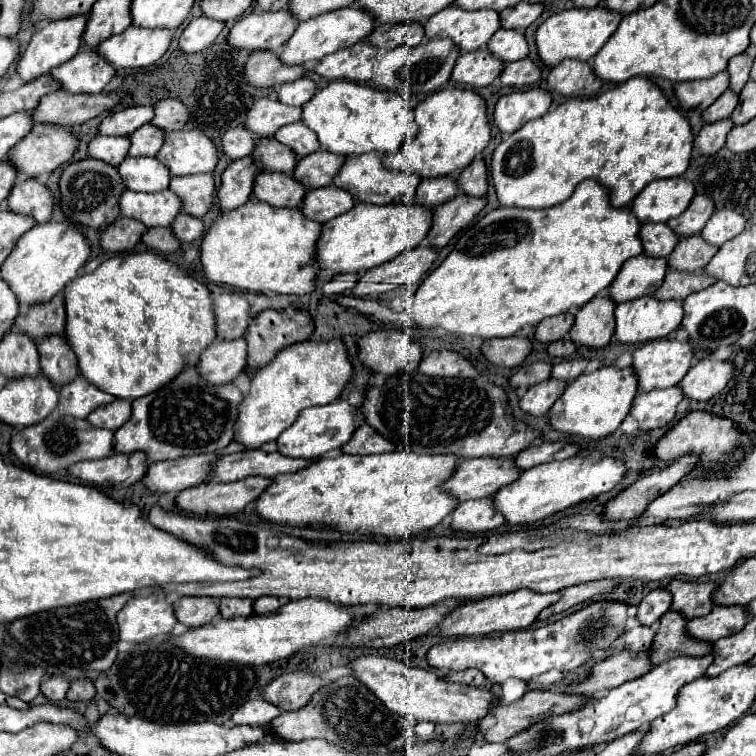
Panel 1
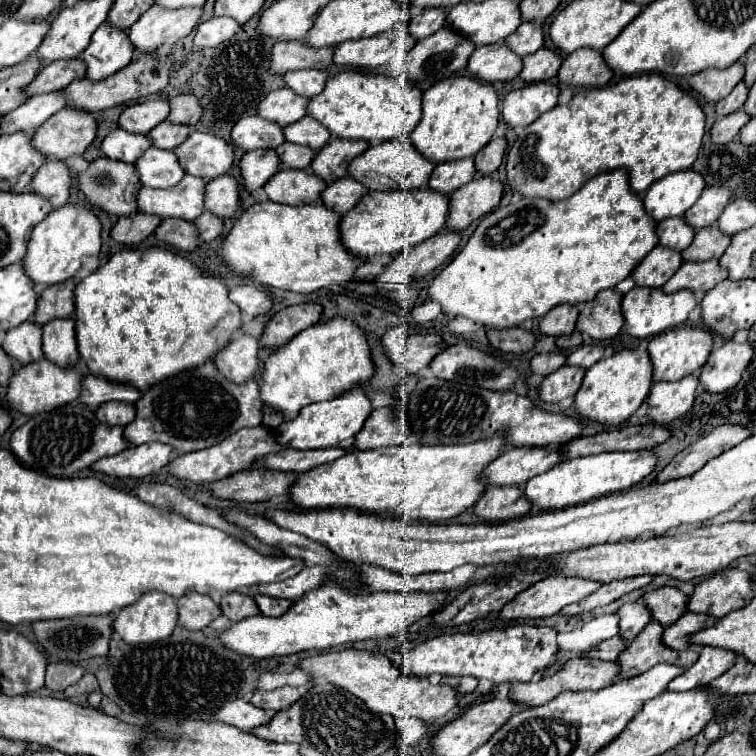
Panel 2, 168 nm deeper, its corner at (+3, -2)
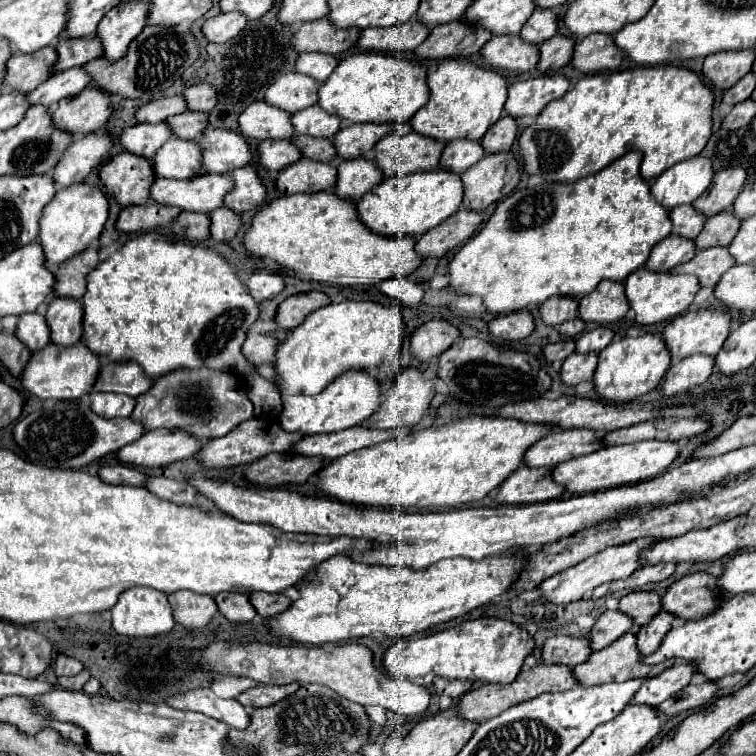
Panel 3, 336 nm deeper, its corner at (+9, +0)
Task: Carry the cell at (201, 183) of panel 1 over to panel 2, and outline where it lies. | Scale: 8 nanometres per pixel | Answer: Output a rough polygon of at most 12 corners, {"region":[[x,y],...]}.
{"region":[[238,180],[206,182],[206,210],[232,218],[240,206]]}

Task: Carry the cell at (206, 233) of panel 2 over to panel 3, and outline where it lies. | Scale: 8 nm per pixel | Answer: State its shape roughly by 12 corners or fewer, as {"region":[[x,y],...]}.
{"region":[[218,208],[212,216],[212,238],[228,242],[242,226],[238,212]]}

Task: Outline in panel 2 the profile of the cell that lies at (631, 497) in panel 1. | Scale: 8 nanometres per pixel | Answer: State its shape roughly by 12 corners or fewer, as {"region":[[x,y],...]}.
{"region":[[718,426],[688,446],[656,476],[666,482],[690,476],[734,448],[750,430]]}

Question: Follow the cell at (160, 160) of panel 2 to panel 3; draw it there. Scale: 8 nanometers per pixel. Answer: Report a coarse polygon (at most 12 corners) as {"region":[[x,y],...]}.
{"region":[[170,138],[152,158],[156,176],[202,174],[194,140]]}

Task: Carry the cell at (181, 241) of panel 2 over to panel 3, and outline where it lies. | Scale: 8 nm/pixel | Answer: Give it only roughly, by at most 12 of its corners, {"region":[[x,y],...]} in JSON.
{"region":[[182,212],[172,224],[180,238],[206,240],[210,216]]}

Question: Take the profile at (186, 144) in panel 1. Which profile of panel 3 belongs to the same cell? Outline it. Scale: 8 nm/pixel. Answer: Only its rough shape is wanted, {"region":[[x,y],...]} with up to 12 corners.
{"region":[[210,130],[200,140],[206,172],[230,174],[252,162],[242,134]]}

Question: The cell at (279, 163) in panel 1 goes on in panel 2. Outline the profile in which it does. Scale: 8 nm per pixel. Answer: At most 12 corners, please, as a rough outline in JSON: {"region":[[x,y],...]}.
{"region":[[284,142],[276,154],[286,168],[308,168],[314,150]]}

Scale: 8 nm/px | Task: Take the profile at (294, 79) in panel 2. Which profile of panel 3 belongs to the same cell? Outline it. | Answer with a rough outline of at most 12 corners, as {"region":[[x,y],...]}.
{"region":[[304,52],[296,72],[324,82],[338,66],[336,56]]}

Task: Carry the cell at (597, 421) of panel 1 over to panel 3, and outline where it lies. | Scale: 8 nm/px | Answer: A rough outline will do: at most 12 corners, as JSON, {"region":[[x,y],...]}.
{"region":[[662,334],[604,348],[598,398],[624,404],[660,384],[672,358]]}

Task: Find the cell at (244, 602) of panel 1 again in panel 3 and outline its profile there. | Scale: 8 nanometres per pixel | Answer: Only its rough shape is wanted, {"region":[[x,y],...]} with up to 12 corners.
{"region":[[246,594],[214,596],[230,622],[250,622],[256,616]]}

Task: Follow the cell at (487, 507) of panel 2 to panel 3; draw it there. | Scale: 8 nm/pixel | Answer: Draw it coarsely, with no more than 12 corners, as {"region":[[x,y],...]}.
{"region":[[522,466],[496,494],[500,504],[534,504],[564,494],[552,468]]}

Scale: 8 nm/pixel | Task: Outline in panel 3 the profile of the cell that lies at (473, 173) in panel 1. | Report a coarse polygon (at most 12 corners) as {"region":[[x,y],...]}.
{"region":[[502,116],[482,138],[486,152],[508,152],[516,118]]}

